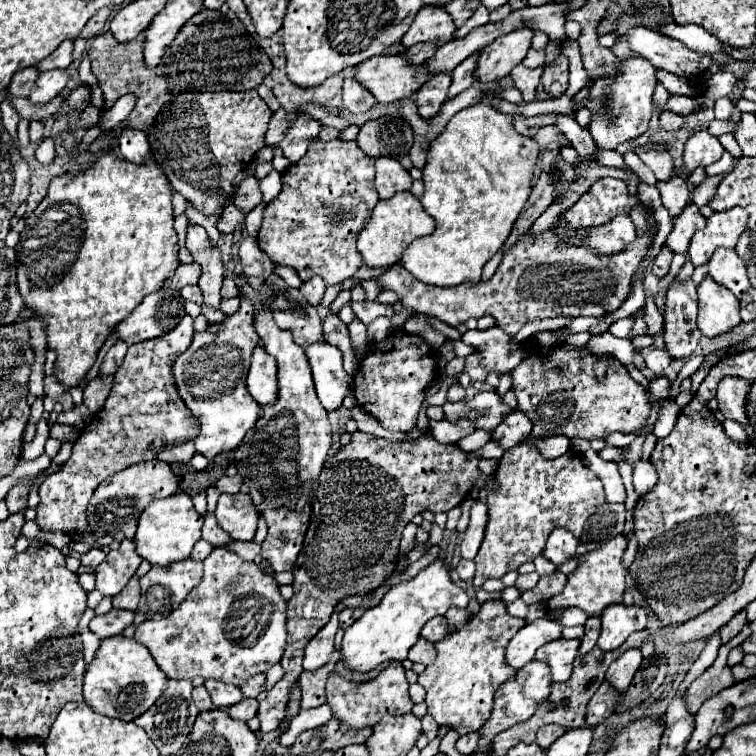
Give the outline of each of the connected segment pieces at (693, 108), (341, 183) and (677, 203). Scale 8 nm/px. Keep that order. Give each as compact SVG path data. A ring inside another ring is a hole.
M670 96L666 110L672 110L672 112L682 114L682 116L690 116L690 114L700 112L700 106L696 104L694 96Z
M314 140L306 156L300 162L288 166L288 170L282 174L282 182L282 192L264 208L264 222L258 234L260 248L274 264L294 268L302 280L322 276L326 286L332 286L352 278L364 264L360 252L356 250L356 238L360 230L364 230L376 202L380 200L374 186L374 158L368 158L354 140Z
M674 172L668 182L658 182L656 188L660 190L662 204L670 210L672 216L678 216L682 212L682 208L688 204L688 196L690 196L688 184L684 178L674 176Z

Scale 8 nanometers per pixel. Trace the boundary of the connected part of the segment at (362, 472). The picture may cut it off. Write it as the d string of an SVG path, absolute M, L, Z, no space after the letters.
M354 432L352 442L340 452L336 452L322 468L318 490L312 502L312 518L310 528L306 532L304 546L298 554L294 566L294 596L288 602L288 646L282 656L284 676L282 680L268 692L266 700L260 702L258 718L260 718L260 732L272 732L284 720L284 710L290 700L290 690L298 682L302 674L302 654L308 638L328 622L332 616L334 606L352 594L368 594L374 592L378 586L392 576L398 562L398 544L404 526L416 516L416 512L448 512L450 508L458 506L472 486L478 488L486 486L486 476L478 472L478 456L462 452L456 444L440 444L436 442L430 432L416 438L416 440L384 440L372 434Z

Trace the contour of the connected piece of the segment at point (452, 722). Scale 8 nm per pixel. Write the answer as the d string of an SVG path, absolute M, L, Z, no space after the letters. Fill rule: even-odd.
M490 600L482 604L480 612L472 616L464 628L436 644L436 662L426 666L424 674L418 676L418 684L426 690L428 714L440 726L452 728L458 734L468 734L488 720L494 706L494 692L516 674L516 670L506 664L504 650L522 626L526 626L526 622L510 616L500 600Z

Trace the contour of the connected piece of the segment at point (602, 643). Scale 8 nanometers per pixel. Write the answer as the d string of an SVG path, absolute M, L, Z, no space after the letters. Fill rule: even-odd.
M612 604L604 610L600 620L602 632L598 638L598 646L602 650L616 650L632 632L640 632L646 628L648 612L636 604L632 606Z

